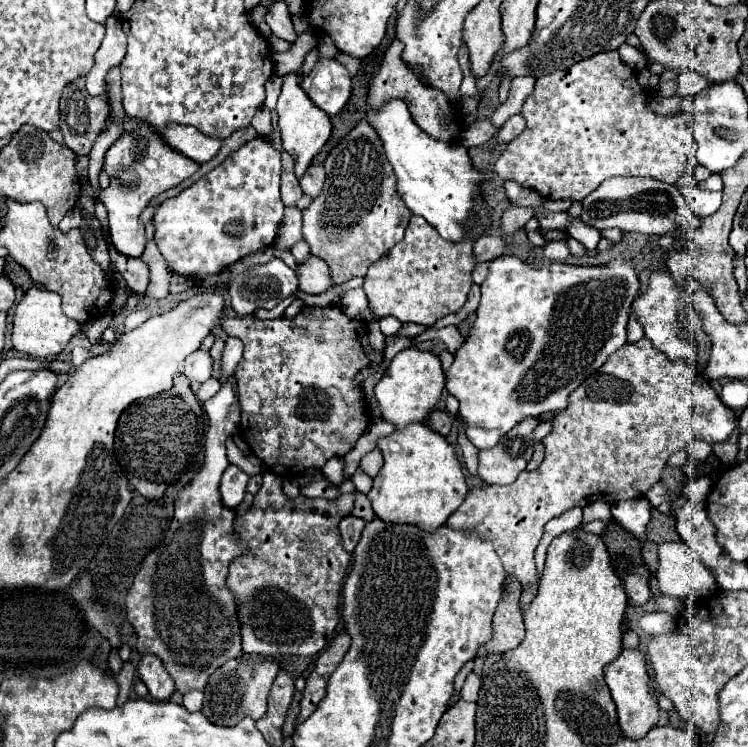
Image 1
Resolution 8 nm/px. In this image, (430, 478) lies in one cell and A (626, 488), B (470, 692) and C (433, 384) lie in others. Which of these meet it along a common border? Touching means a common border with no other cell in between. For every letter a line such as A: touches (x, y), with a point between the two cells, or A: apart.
A: touches (457, 507)
B: apart
C: touches (409, 424)

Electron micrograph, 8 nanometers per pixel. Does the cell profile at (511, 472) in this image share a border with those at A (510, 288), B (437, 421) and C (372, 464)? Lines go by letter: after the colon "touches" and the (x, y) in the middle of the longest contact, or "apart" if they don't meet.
A: touches (507, 432)
B: apart
C: apart

